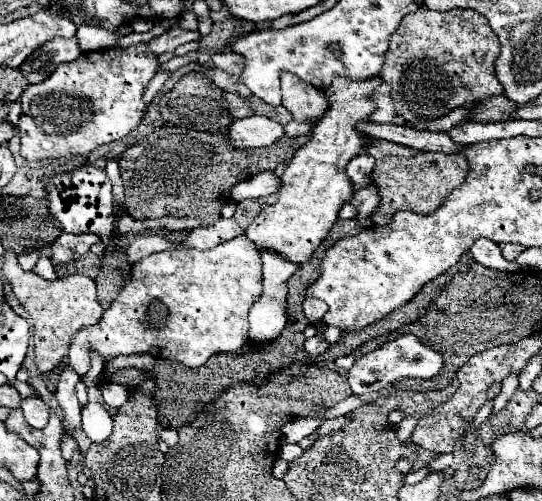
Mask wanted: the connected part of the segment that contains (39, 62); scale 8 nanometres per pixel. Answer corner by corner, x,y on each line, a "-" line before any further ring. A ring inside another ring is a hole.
76,36
54,38
54,40
48,40
48,44
42,44
40,48
36,48
36,52
28,56
20,68
22,68
22,74
30,80
30,84
38,84
46,80
58,64
76,60
80,54
82,50

